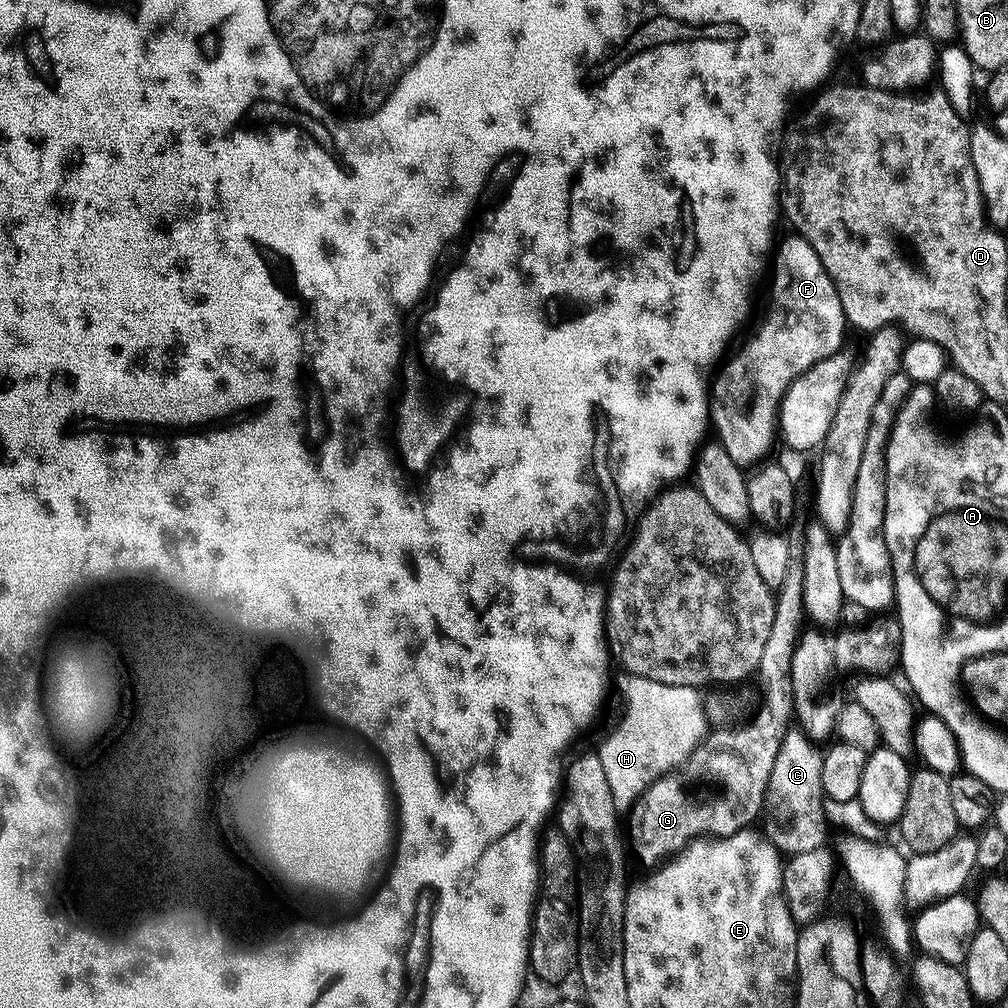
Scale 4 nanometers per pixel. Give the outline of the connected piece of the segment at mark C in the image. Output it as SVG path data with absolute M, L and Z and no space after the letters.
M800 729L788 731L781 742L770 774L769 787L783 798L790 810L790 826L787 832L774 836L777 849L793 856L823 847L826 840L828 821L824 814L821 790L821 751Z

